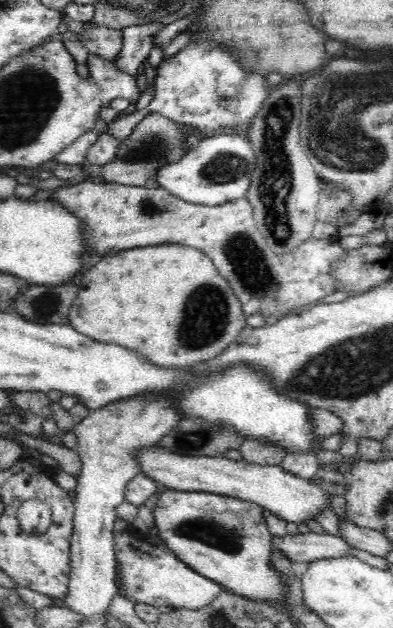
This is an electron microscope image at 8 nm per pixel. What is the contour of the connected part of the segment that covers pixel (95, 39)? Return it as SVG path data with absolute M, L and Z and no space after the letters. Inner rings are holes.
M92 22L83 23L84 31L79 34L80 40L89 53L94 53L111 62L118 59L122 51L123 30L97 26Z

